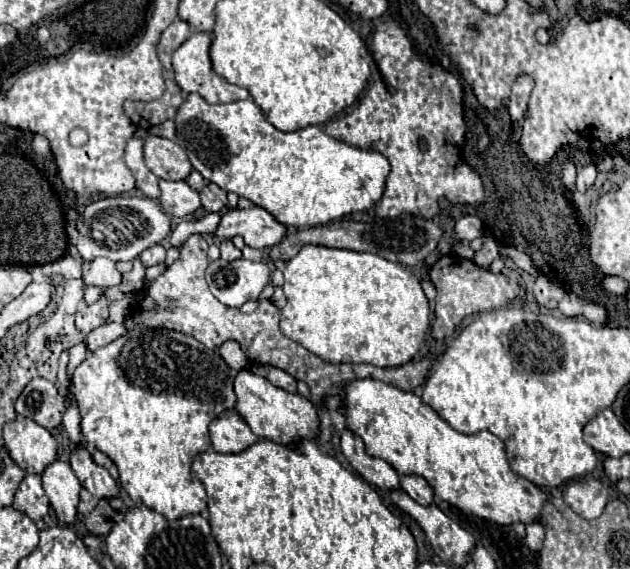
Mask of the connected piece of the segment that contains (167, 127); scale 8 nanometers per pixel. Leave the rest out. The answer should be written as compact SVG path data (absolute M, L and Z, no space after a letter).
M165 121L153 129L149 129L151 135L159 135L159 137L165 137L165 139L175 139L175 123L173 121Z

